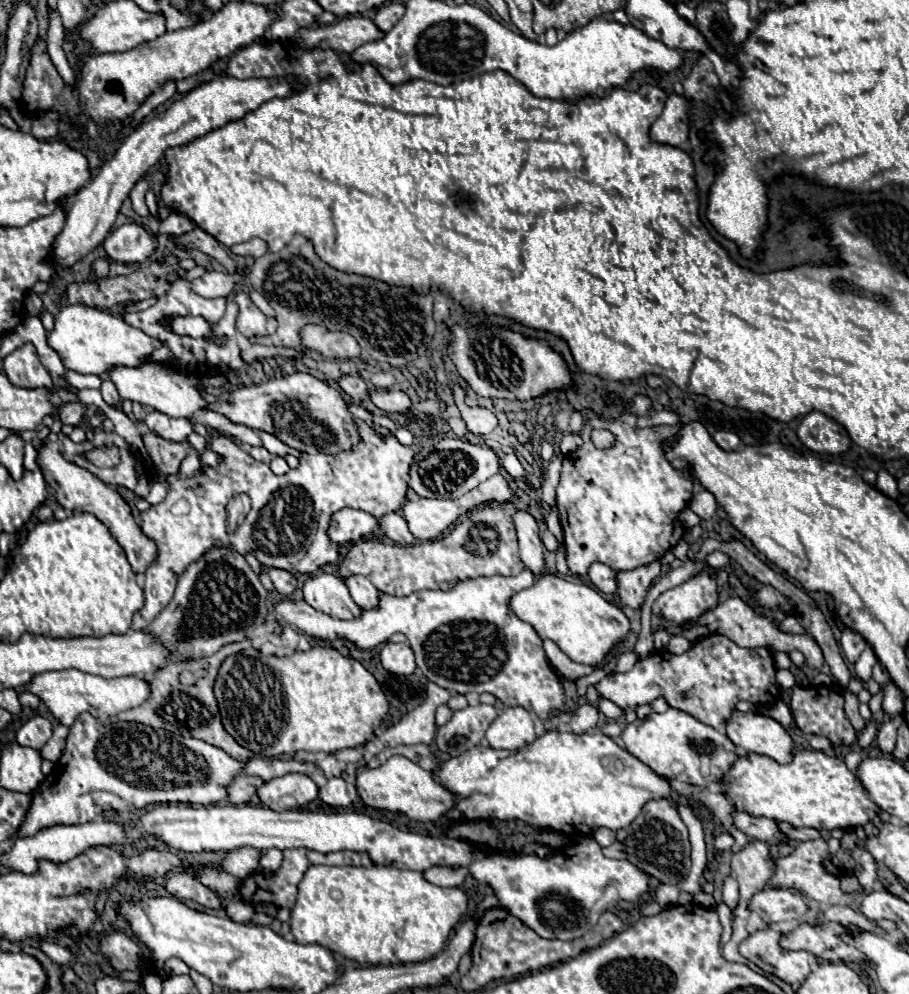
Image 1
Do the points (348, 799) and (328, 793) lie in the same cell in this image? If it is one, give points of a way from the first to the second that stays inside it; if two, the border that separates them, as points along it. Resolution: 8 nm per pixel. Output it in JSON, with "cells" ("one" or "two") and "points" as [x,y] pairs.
{"cells":"one","points":[[338,796]]}

